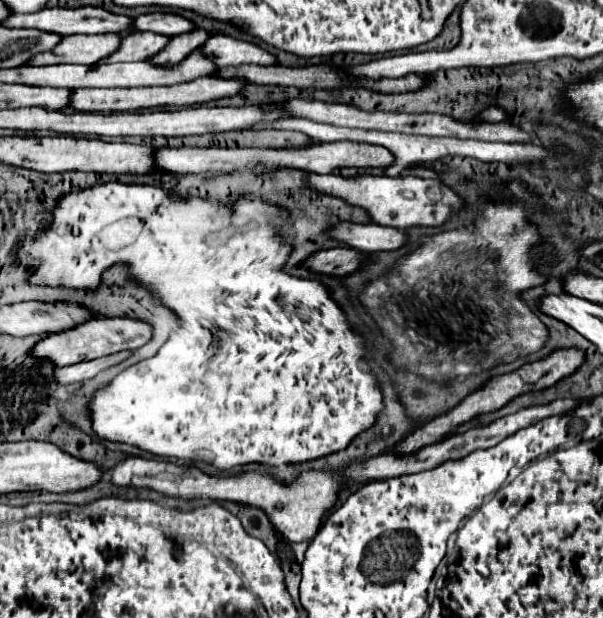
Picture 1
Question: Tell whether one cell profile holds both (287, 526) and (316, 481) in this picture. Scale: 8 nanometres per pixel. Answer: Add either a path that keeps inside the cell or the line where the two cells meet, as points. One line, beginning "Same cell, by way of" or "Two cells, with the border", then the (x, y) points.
Same cell, by way of (295, 503)

